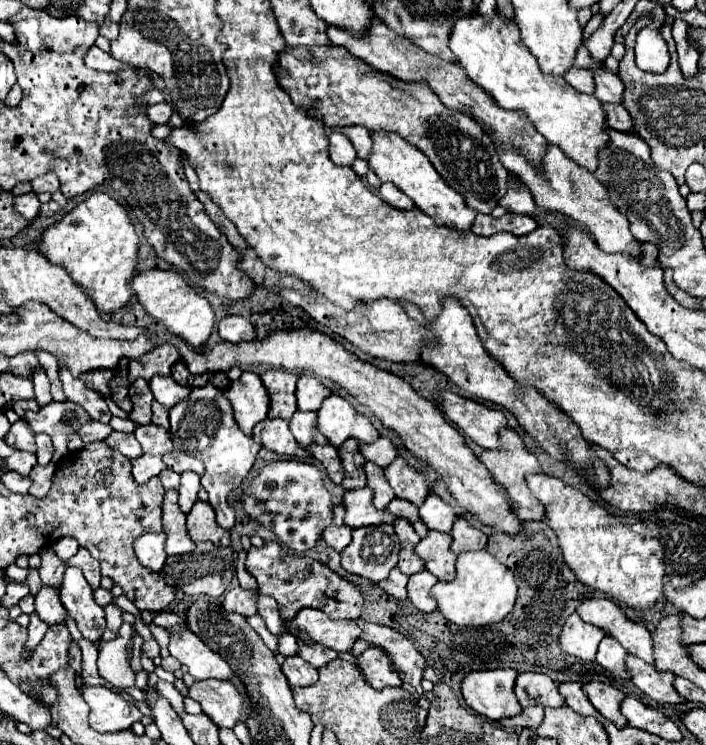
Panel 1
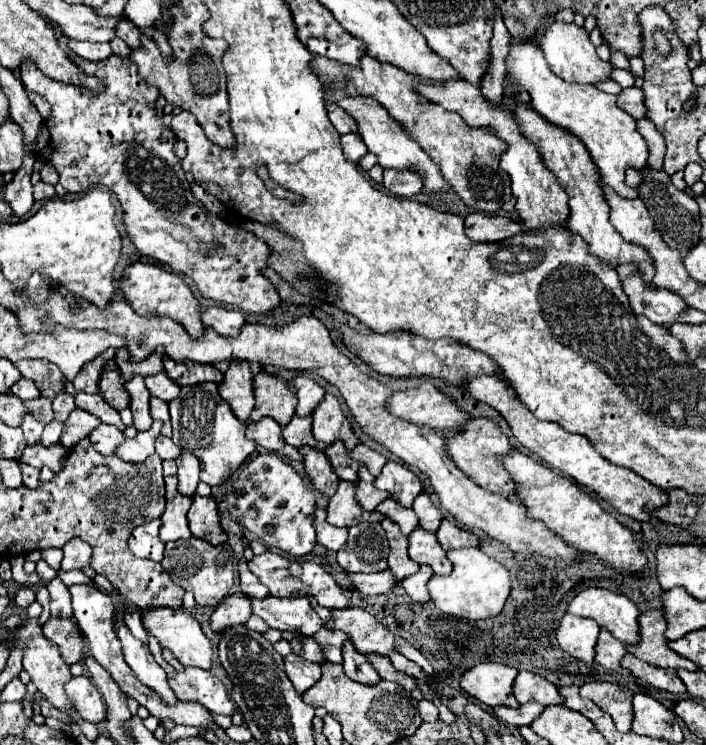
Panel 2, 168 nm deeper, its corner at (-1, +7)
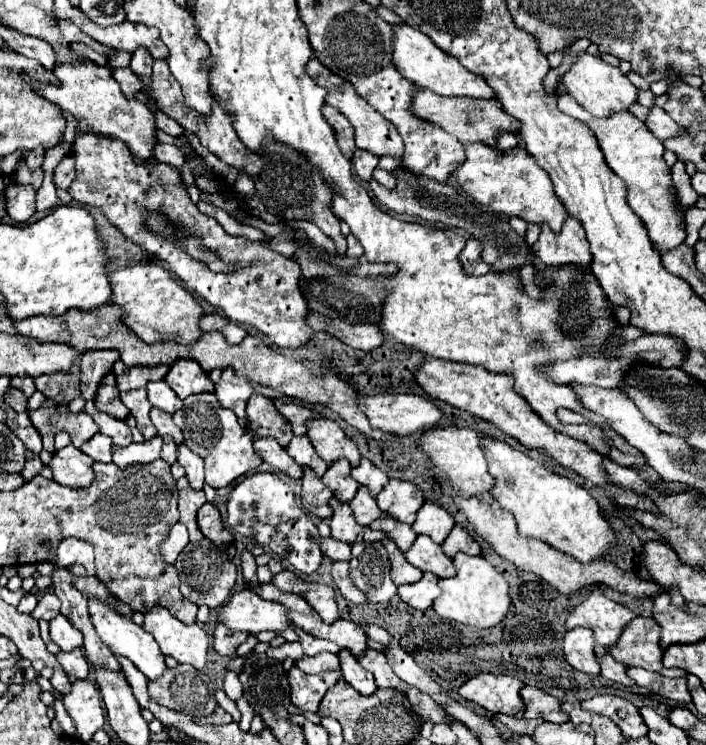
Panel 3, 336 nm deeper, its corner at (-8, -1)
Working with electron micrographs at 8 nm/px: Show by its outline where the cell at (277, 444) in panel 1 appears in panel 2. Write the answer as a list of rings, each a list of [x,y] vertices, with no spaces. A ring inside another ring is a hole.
[[[261,419],[259,423],[249,423],[247,437],[251,441],[255,441],[257,445],[265,447],[267,451],[279,453],[279,455],[293,459],[293,461],[301,461],[301,453],[295,447],[289,447],[281,439],[281,427],[279,427],[279,423],[273,423],[273,419]]]

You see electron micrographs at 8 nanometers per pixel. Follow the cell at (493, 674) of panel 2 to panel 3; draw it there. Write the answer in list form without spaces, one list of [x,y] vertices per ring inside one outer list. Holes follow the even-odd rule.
[[[482,673],[468,679],[460,687],[460,695],[468,701],[478,703],[490,713],[506,713],[512,717],[524,717],[524,703],[520,697],[520,689],[524,687],[522,681],[510,675],[494,675]]]

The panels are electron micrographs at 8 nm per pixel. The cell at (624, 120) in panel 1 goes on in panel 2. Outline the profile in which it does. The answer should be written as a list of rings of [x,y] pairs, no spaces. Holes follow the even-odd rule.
[[[641,119],[637,121],[639,123],[639,129],[643,133],[643,137],[647,139],[649,143],[649,167],[653,169],[663,169],[663,155],[665,155],[665,141],[663,141],[663,135],[655,129],[655,125],[649,121],[649,119]]]

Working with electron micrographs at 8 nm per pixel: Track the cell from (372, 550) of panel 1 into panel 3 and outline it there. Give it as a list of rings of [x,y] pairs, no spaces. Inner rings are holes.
[[[354,543],[350,559],[350,577],[354,585],[368,593],[368,601],[388,601],[396,595],[390,577],[390,559],[382,543]]]

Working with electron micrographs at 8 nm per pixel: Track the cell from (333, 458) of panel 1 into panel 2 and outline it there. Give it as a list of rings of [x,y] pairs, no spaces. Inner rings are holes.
[[[301,447],[299,453],[303,455],[303,463],[305,463],[305,473],[311,479],[313,487],[331,497],[337,491],[337,475],[333,473],[333,469],[329,467],[329,459],[325,459],[323,451],[313,451],[313,447]]]

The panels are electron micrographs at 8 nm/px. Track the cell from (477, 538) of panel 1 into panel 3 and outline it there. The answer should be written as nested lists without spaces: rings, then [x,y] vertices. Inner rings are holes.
[[[454,527],[450,531],[450,535],[446,537],[444,545],[442,545],[444,553],[448,557],[454,557],[456,553],[468,553],[468,555],[480,555],[480,545],[470,537],[470,533],[462,527]]]

